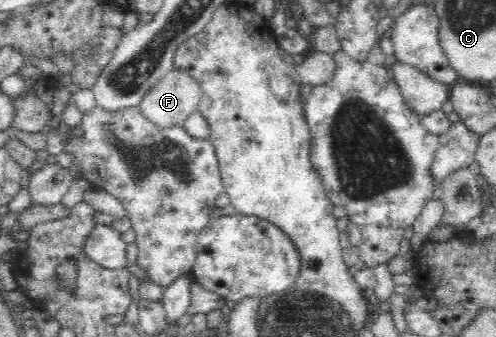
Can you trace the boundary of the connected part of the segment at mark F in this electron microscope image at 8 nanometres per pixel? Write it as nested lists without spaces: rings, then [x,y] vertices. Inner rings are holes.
[[[172,70],[143,97],[138,109],[159,129],[166,129],[182,126],[201,99],[200,84],[187,72]]]

